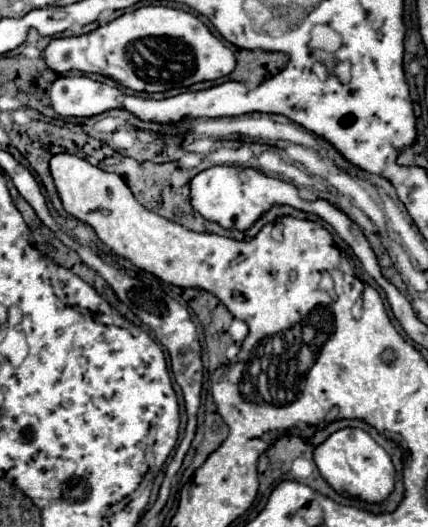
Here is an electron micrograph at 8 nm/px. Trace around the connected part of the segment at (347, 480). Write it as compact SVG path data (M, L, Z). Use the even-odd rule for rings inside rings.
M345 427L331 433L321 445L313 449L315 465L325 481L345 497L359 497L367 503L381 503L393 491L395 469L387 451L363 429Z

